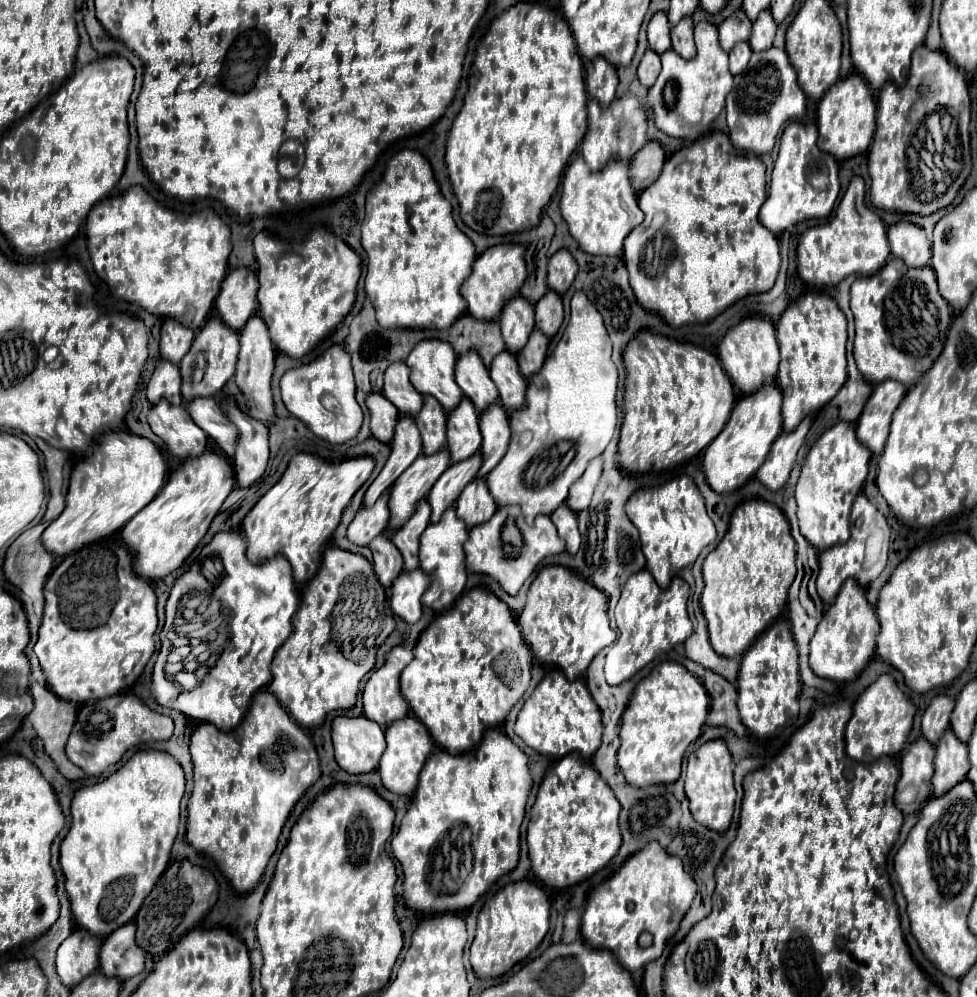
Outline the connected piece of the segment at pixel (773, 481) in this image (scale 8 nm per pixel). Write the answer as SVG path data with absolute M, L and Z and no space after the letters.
M811 419L801 421L801 427L797 427L795 431L791 431L789 435L779 435L773 443L775 451L769 451L769 459L765 459L765 463L761 465L761 469L757 471L757 479L761 485L765 485L771 491L779 491L785 481L789 479L789 473L795 465L795 455L799 451L799 447L805 441L805 435L811 427Z

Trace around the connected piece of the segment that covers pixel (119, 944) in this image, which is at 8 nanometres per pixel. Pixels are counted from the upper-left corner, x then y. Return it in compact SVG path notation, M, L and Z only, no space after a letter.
M127 923L105 937L99 953L99 971L105 977L117 977L119 981L131 979L143 971L145 953L135 943L135 927Z

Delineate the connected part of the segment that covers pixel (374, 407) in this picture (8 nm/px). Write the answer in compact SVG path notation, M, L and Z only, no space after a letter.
M371 393L367 397L367 407L371 413L373 437L381 443L391 443L399 419L397 407L393 407L393 403L389 403L389 399L385 399L381 393Z

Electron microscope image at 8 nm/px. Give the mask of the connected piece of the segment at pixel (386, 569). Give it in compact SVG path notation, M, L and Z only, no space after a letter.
M383 533L369 545L373 551L373 567L383 587L391 587L393 579L403 571L403 557L393 541Z

